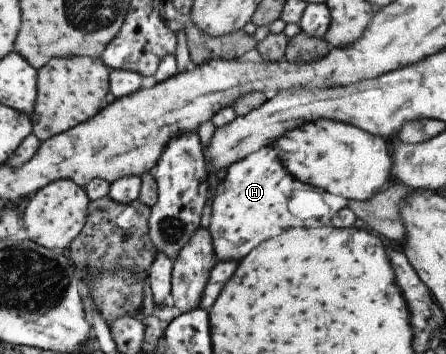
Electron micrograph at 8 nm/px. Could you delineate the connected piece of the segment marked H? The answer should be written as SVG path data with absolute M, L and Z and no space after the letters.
M273 145L264 146L258 151L249 153L240 161L230 164L226 168L226 174L221 178L213 191L213 198L210 203L210 218L208 233L211 235L213 252L218 262L228 260L239 261L256 247L260 242L278 235L288 228L320 227L320 223L328 223L336 209L343 208L347 200L343 197L326 193L326 191L312 187L311 185L299 182L294 179L281 164L281 151L276 153Z

